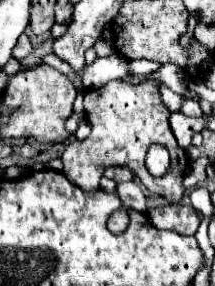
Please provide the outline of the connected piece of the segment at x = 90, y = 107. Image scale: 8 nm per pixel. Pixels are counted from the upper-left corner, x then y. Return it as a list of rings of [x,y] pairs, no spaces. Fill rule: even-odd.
[[[110,81],[101,89],[85,91],[83,107],[87,113],[87,121],[91,123],[91,133],[85,141],[69,143],[61,157],[63,173],[73,185],[83,191],[97,191],[99,179],[103,177],[103,171],[107,167],[129,167],[151,193],[165,197],[169,203],[181,201],[185,193],[183,177],[189,165],[189,157],[185,149],[177,147],[177,141],[167,121],[169,111],[161,103],[159,91],[153,81],[145,81],[138,85],[125,81]],[[153,143],[165,145],[171,153],[171,171],[161,179],[151,177],[145,169],[145,153]]]

